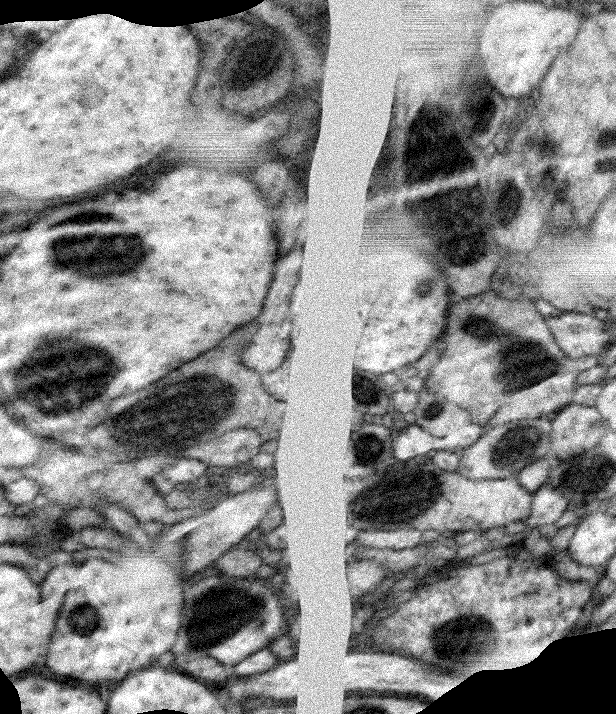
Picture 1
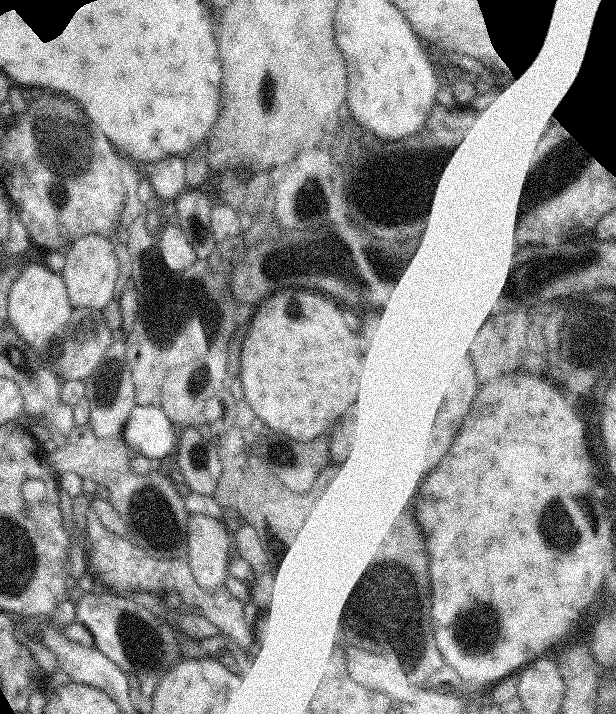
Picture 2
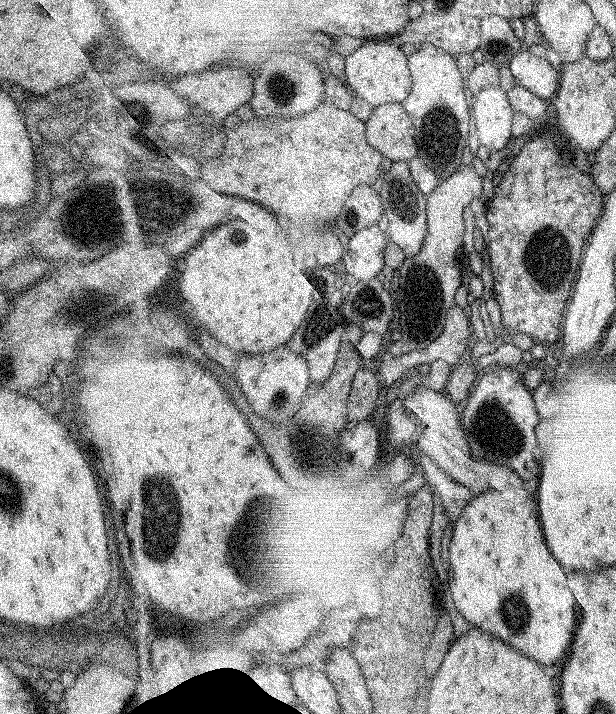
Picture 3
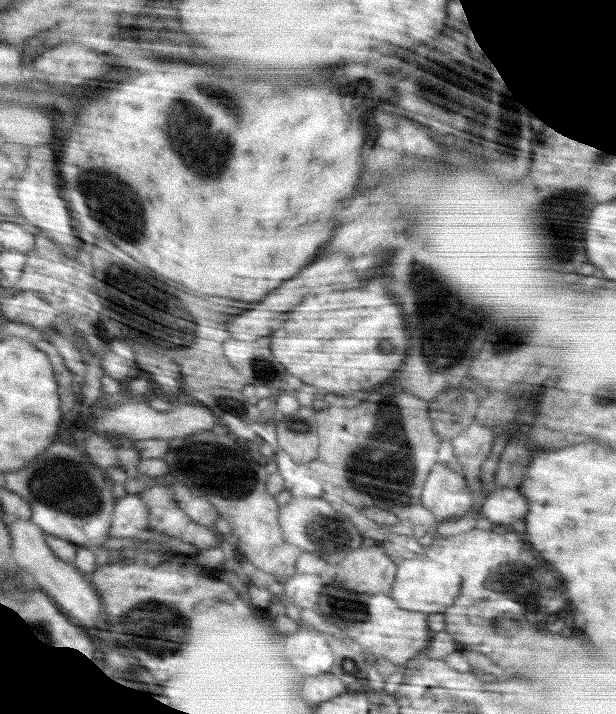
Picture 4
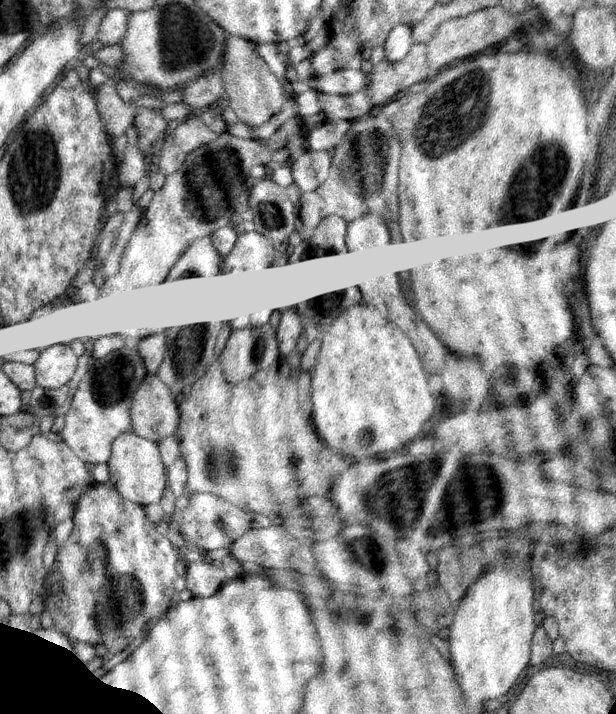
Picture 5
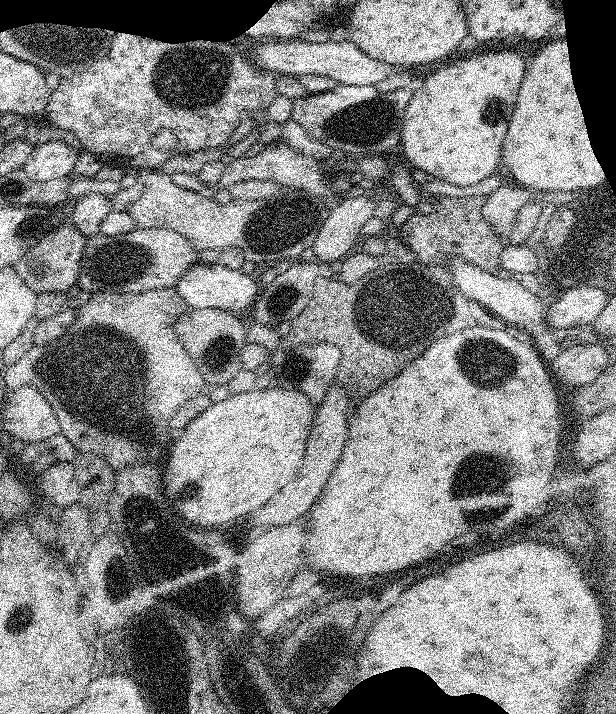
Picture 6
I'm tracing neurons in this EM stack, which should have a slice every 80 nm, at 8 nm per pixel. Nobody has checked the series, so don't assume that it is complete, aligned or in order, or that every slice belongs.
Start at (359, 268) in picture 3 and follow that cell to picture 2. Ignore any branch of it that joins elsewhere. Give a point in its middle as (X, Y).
(147, 433)

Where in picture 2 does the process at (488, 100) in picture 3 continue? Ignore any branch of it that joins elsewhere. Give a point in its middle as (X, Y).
(1, 405)

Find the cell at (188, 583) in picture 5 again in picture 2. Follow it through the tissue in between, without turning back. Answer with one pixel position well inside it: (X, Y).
(168, 180)

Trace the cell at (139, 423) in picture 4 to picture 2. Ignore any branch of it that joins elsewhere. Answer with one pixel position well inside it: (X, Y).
(207, 555)

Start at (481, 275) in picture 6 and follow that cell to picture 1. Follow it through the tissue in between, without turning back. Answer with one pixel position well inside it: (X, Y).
(3, 444)

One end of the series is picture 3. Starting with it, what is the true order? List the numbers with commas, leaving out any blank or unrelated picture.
3, 5, 1, 4, 6, 2

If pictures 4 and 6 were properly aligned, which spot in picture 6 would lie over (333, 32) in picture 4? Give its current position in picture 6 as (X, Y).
(439, 612)

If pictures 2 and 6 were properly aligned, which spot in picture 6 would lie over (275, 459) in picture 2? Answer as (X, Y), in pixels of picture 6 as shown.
(298, 365)

